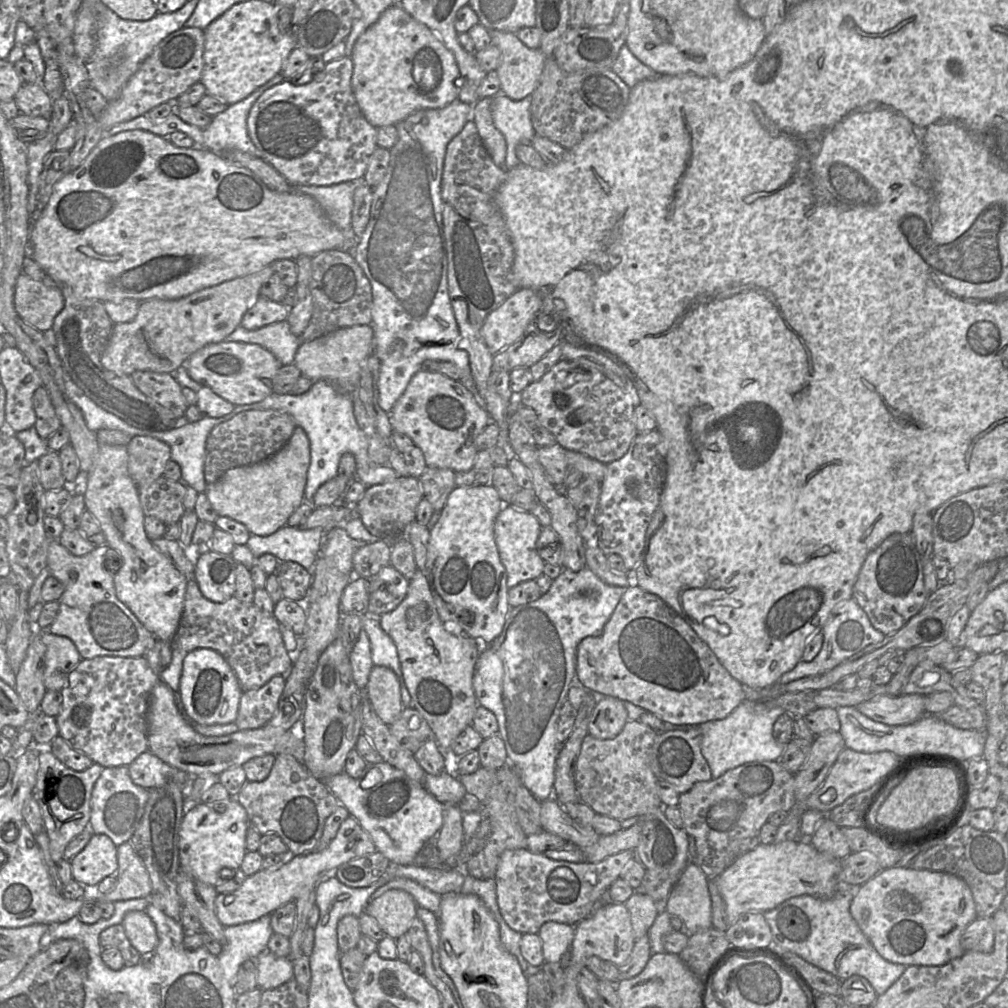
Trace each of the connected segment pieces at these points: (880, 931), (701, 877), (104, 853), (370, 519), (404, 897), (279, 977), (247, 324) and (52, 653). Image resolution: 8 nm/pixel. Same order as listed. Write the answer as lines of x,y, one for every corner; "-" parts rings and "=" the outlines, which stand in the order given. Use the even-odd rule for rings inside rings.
908,866
882,869
860,885
851,902
850,913
885,960
905,966
942,966
961,957
965,953
960,942
962,934
977,918
971,889
963,879
950,873
916,870
=
687,864
669,895
666,911
680,917
691,934
713,927
708,878
700,867
=
94,834
86,846
71,860
73,879
89,890
92,890
105,877
115,875
118,869
117,846
106,834
=
398,476
393,481
368,487
361,500
356,503
355,509
373,536
387,539
399,535
416,520
417,508
423,498
424,493
419,478
=
391,889
371,900
365,912
376,919
378,925
393,939
406,934
417,914
414,898
401,889
=
264,950
255,959
257,986
262,990
276,988
294,978
293,963
289,957
280,957
=
258,296
244,314
240,325
247,330
257,330
273,323
287,321
291,308
=
42,630
41,638
46,646
43,683
47,690
61,691
82,657
73,641
65,636

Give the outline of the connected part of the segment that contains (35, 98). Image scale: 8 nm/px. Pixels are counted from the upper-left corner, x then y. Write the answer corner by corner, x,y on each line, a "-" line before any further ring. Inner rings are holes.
23,83
14,96
14,101
20,113
26,116
49,119
52,114
51,99
37,83

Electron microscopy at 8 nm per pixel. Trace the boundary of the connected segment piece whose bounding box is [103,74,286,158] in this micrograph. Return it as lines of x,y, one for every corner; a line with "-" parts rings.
281,74
275,75
271,80
269,80
264,85
260,86
248,97
235,104
229,105
226,110
212,117
211,123
205,128
199,128
184,122
176,114
174,108
174,111
170,115
168,115
164,120
162,120
161,123
157,124
153,123
147,118
146,115
141,115
132,120
116,124
109,130
105,130
103,133
103,137
109,137
128,130
144,130
161,137
167,137
173,132
180,131
187,134
189,137
193,139
194,147
202,147
212,151
213,153
221,155
224,155
229,151
238,150
259,158
260,152
255,147
248,134
247,130
248,114
253,104
266,90
282,83
285,80
286,79

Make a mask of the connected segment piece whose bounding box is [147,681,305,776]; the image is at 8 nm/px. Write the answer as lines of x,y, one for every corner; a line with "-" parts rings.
163,681
153,688
147,710
148,750
165,763
191,776
219,775
233,767
242,767
248,760
266,754
290,754
304,761
305,744
290,730
274,728
269,724
248,730
238,730
225,736
204,736
196,732
181,716
175,703
174,691

